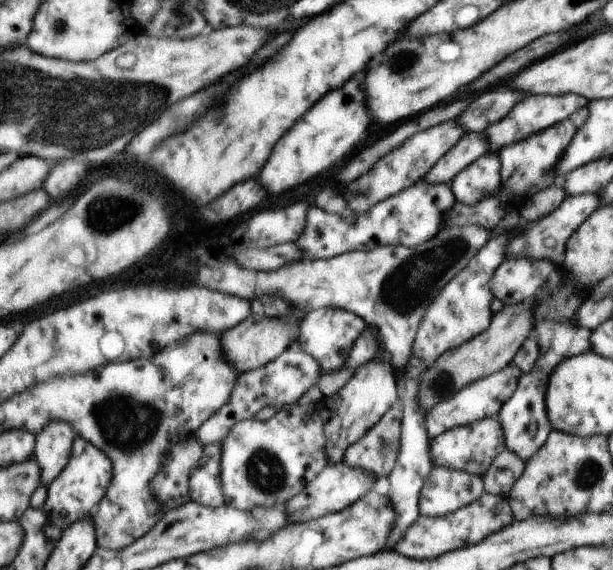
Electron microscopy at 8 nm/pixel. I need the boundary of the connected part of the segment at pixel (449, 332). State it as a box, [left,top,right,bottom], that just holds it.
[412,232,508,364]

